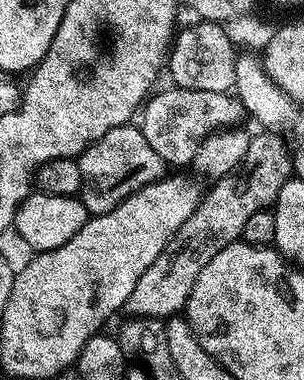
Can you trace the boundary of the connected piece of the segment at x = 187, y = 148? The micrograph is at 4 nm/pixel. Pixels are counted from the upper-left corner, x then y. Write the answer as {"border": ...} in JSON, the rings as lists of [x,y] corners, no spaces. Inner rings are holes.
{"border":[[[158,89],[144,103],[139,114],[139,125],[143,136],[147,136],[147,144],[159,152],[165,163],[173,168],[185,168],[192,163],[199,144],[209,133],[228,124],[240,123],[237,121],[243,118],[241,101],[232,93],[168,89]]]}

